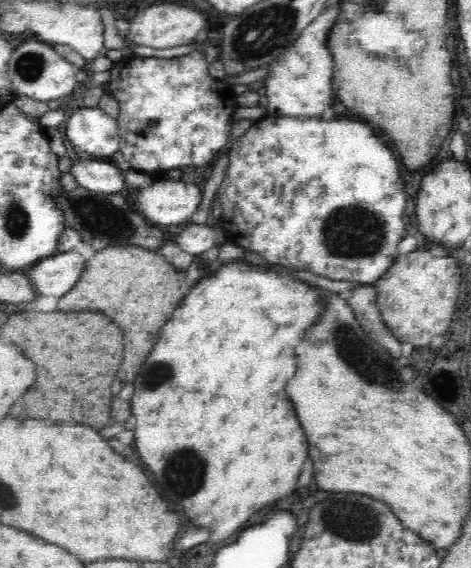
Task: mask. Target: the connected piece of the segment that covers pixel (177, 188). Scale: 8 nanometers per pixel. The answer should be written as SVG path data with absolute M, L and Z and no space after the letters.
M162 180L162 182L152 182L148 188L142 191L138 198L138 212L150 220L154 226L173 226L187 221L198 210L198 205L202 200L203 188L195 182L170 182L170 180Z

